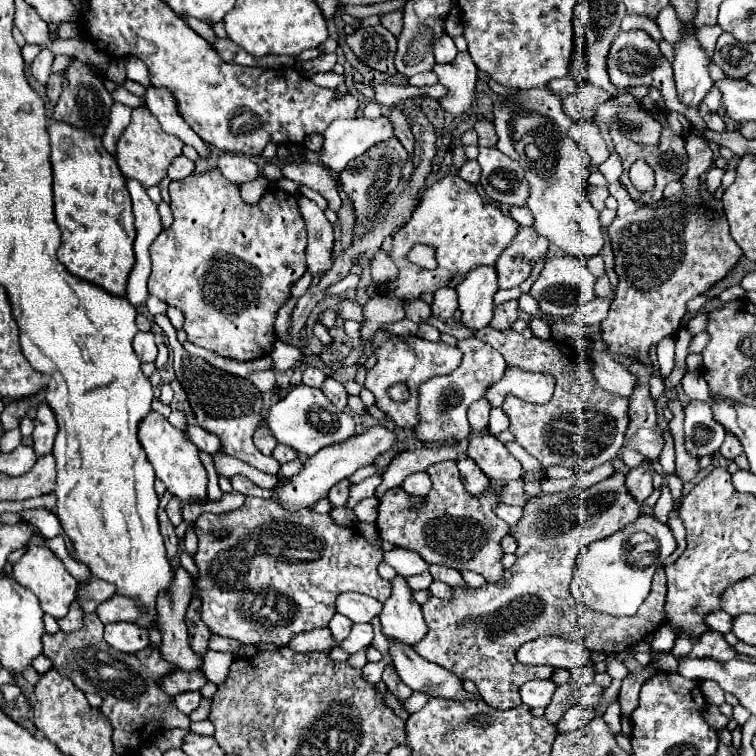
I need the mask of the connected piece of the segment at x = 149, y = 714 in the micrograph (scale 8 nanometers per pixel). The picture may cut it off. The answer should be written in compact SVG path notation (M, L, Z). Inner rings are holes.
M96 613L84 615L84 625L74 633L52 633L44 635L44 655L54 663L62 675L66 675L78 689L96 691L102 697L100 711L112 723L112 741L114 749L120 755L134 755L144 743L150 741L150 727L190 727L190 719L170 705L172 697L160 691L158 681L174 671L168 661L160 657L160 651L152 651L150 647L138 653L120 653L112 649L104 637L104 623L100 623Z

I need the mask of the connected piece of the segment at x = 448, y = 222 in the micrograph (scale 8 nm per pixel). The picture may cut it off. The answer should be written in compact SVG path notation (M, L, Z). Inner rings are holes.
M446 175L444 179L436 181L422 193L420 203L412 213L410 221L394 235L392 259L396 261L400 275L394 283L390 283L392 297L402 297L402 299L420 297L420 293L436 291L448 285L452 279L454 287L460 285L468 275L468 271L472 271L474 267L494 265L498 255L512 241L512 237L516 237L516 233L518 233L518 223L512 217L504 215L496 205L482 199L474 185L466 183L458 175ZM418 243L432 245L436 249L438 267L434 271L416 267L406 259L410 247Z

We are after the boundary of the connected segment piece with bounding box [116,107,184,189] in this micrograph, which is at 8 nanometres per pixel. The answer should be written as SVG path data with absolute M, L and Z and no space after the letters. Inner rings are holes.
M136 107L136 109L132 109L130 125L126 127L124 135L120 137L120 141L116 145L116 161L118 161L120 171L126 177L140 181L148 189L152 185L158 185L168 175L168 165L172 163L174 157L178 157L182 153L182 147L184 147L184 143L178 137L162 131L160 123L146 107Z

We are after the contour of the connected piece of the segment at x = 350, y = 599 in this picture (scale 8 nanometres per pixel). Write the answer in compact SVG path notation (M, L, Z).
M342 593L336 597L336 611L354 623L370 623L382 611L382 603L360 593Z

